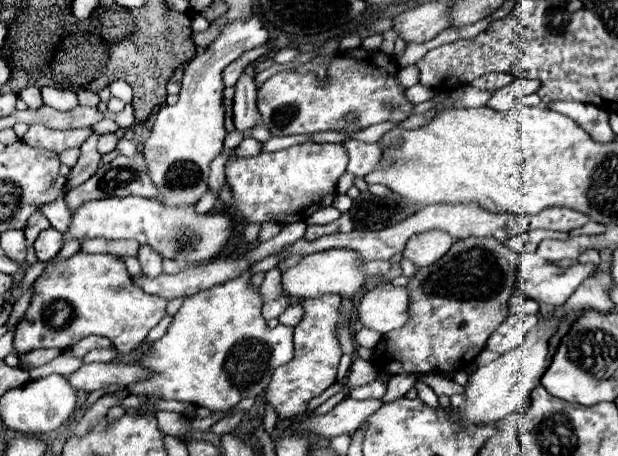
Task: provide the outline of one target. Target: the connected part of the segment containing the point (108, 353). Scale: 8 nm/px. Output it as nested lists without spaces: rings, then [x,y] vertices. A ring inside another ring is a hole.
[[[108,346],[108,348],[88,352],[84,356],[84,362],[112,362],[116,356],[118,356],[118,350],[114,346]]]

